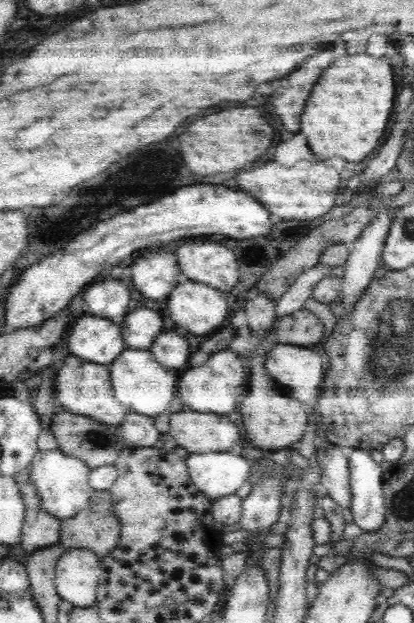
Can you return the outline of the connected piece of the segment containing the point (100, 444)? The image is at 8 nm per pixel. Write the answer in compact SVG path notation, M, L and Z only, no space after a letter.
M58 409L53 417L53 434L58 443L58 449L67 455L85 460L90 468L104 465L114 465L122 449L125 448L121 438L116 433L116 427L93 420L85 415L77 415L64 409Z

